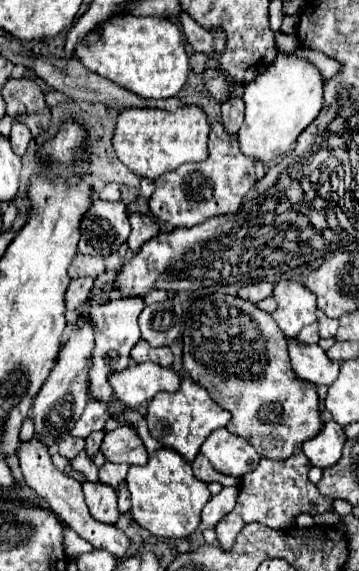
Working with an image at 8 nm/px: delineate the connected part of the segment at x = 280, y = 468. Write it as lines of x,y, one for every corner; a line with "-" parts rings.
294,452
292,458
288,460
270,460
270,458
262,458
258,468
254,472
248,472
240,478
240,494
238,494
238,502
236,508
224,516
224,520
220,520
220,524
216,524
216,538
220,548
230,550
234,546
234,538
236,534
248,524
248,522
262,522
270,528
276,530
286,530
286,528
294,528
296,526
296,518
298,514
324,514
324,512
332,512
332,504
334,500
320,494
320,490
316,488
316,484
312,484
308,480
308,470
310,470
310,460
304,456
304,452

